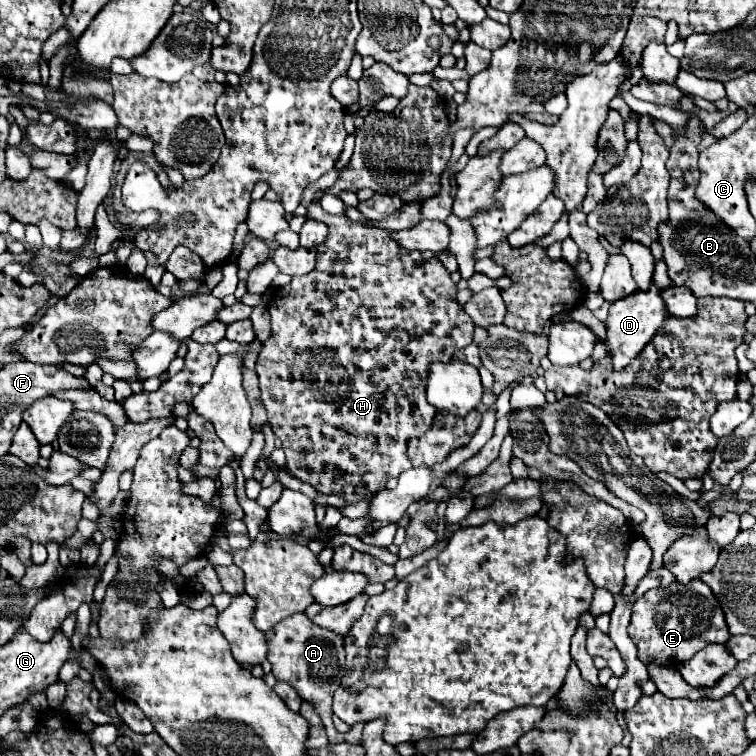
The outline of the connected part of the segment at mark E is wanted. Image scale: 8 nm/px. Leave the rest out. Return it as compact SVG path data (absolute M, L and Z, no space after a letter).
M701 579L691 581L691 585L675 581L669 587L649 589L635 601L633 617L627 631L631 641L639 649L637 657L645 665L655 663L663 667L679 665L691 659L707 643L725 643L729 639L721 605L715 599L713 591Z

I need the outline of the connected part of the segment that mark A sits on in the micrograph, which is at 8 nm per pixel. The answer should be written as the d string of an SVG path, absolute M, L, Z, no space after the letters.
M291 615L283 619L271 633L265 633L271 649L269 649L269 663L273 665L273 675L279 681L285 681L297 689L297 693L305 699L311 701L327 729L327 737L331 743L343 741L343 735L335 729L331 717L331 703L333 695L339 689L341 677L345 675L345 643L343 637L335 631L329 631L317 623L313 623L307 615Z

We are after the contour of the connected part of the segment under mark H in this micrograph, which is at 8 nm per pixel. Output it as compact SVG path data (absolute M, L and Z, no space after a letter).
M315 203L307 207L307 217L323 219L323 223L329 227L329 237L325 239L325 243L317 247L317 267L307 275L293 277L289 285L279 287L275 295L269 299L267 309L271 313L271 337L265 341L263 351L259 353L255 371L259 375L261 401L267 409L269 423L275 435L281 439L283 443L281 447L287 455L287 471L299 481L313 485L317 491L325 495L341 495L347 503L357 503L361 499L371 497L381 487L385 487L387 479L397 477L399 473L403 473L403 469L411 467L411 461L407 457L407 441L425 434L437 413L436 409L425 399L429 363L437 363L437 361L449 363L455 351L471 345L475 323L471 321L471 317L467 317L463 305L459 305L457 285L451 281L449 271L443 267L439 259L425 261L421 259L419 251L407 251L399 247L399 243L391 237L391 231L355 223L347 219L345 215L329 215Z

